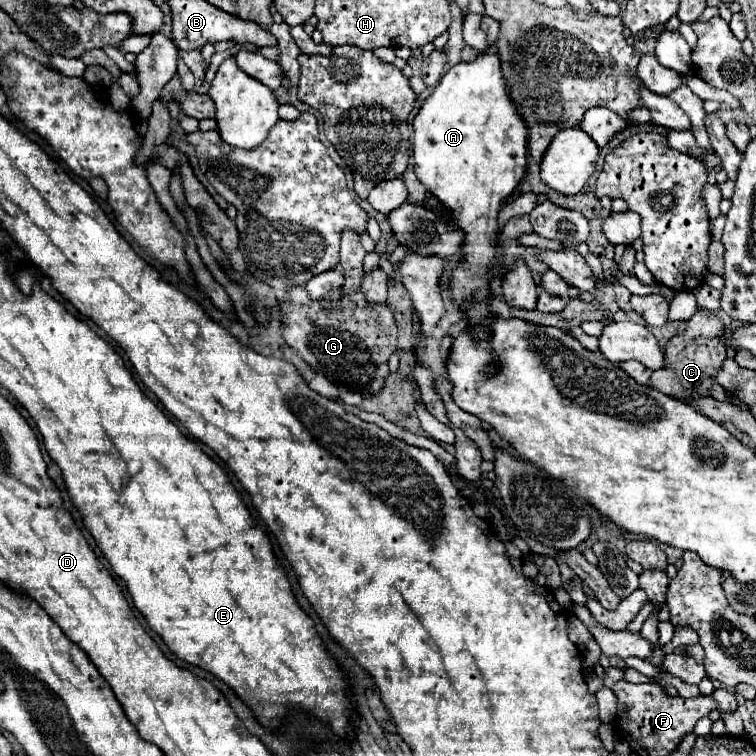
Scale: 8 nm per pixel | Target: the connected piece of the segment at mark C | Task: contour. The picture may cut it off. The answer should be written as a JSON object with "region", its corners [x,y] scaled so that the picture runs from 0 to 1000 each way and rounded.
{"region":[[[923,410],[907,429],[907,437],[897,439],[884,455],[881,455],[881,471],[878,471],[878,487],[862,492],[862,513],[902,526],[907,521],[937,521],[958,474],[960,474],[960,455],[952,450],[952,444],[960,442],[960,431],[955,423],[934,410]]]}

